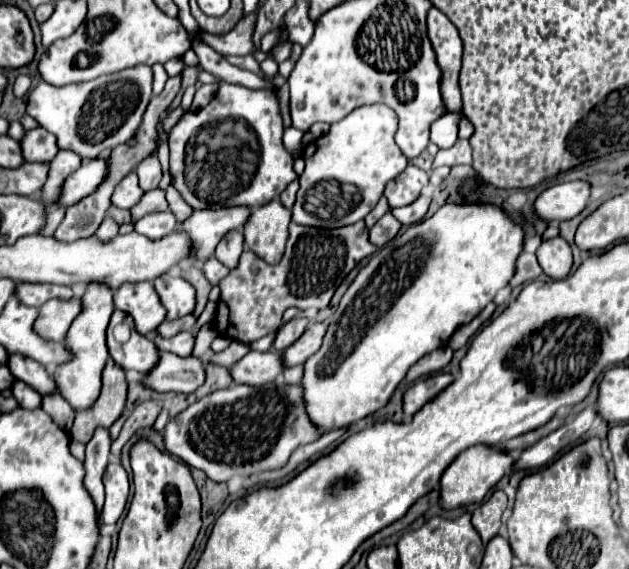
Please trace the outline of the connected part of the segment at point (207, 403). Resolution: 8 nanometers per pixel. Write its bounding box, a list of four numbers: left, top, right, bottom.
[165,380,323,482]

